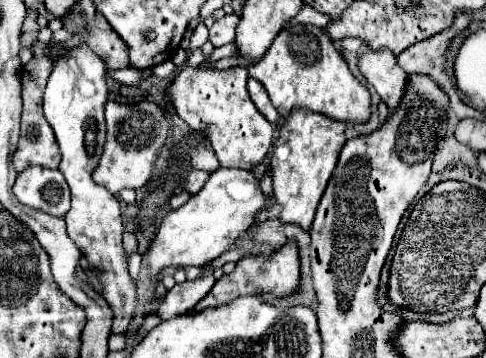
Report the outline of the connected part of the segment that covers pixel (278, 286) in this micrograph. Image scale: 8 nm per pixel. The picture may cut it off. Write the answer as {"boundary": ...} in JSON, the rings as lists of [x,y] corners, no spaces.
{"boundary":[[[287,244],[281,250],[273,252],[271,256],[247,256],[237,262],[237,268],[215,282],[211,292],[203,298],[203,302],[197,304],[197,310],[203,310],[207,306],[221,306],[229,300],[243,296],[243,294],[263,294],[271,292],[273,296],[289,296],[295,292],[299,284],[299,254],[295,244]]]}

